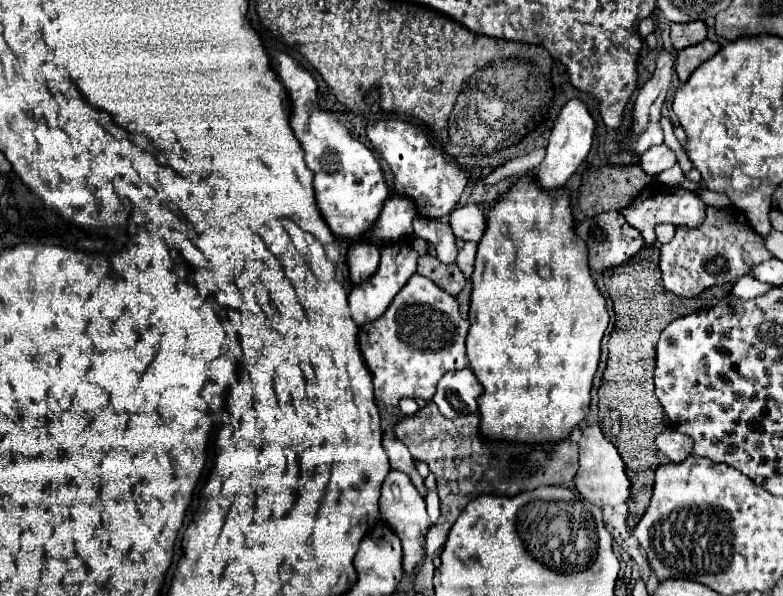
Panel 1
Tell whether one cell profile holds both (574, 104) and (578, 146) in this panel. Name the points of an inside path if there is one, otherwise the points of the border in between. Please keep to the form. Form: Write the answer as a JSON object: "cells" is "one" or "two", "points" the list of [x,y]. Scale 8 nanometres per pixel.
{"cells":"one","points":[[573,125]]}

